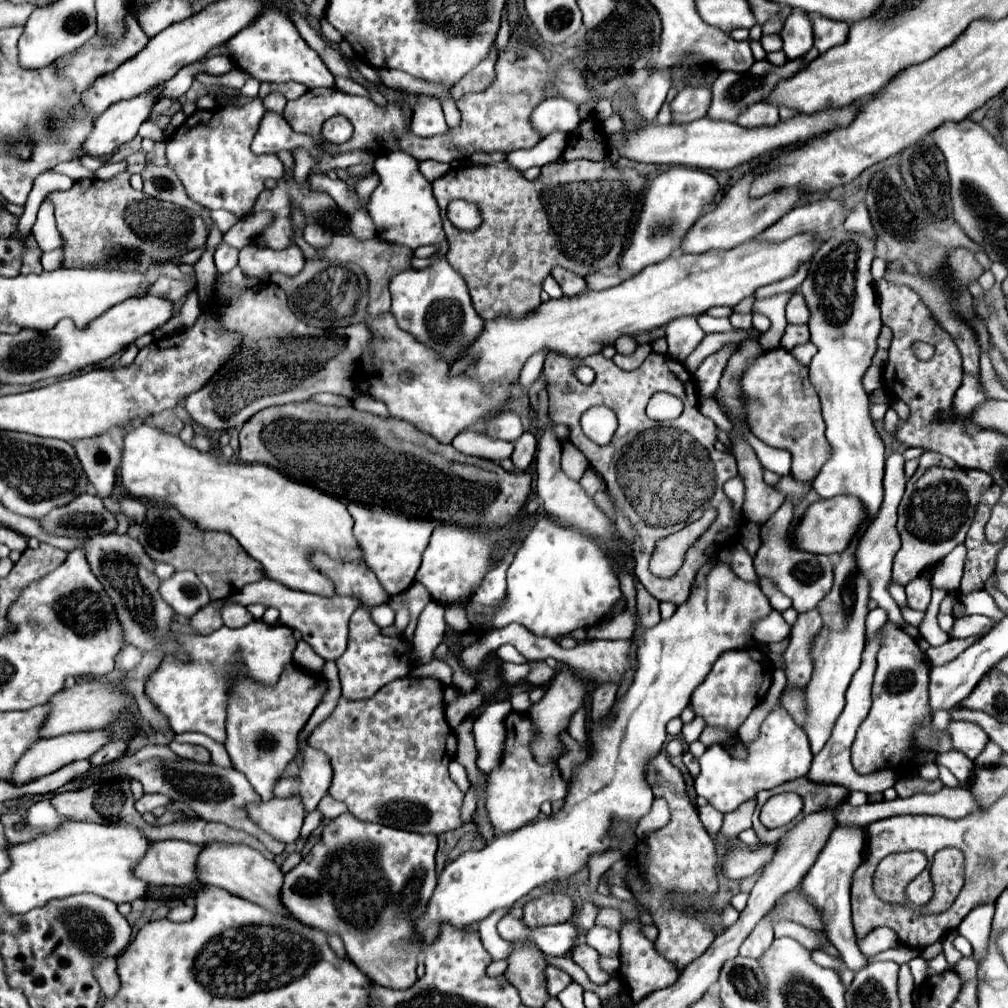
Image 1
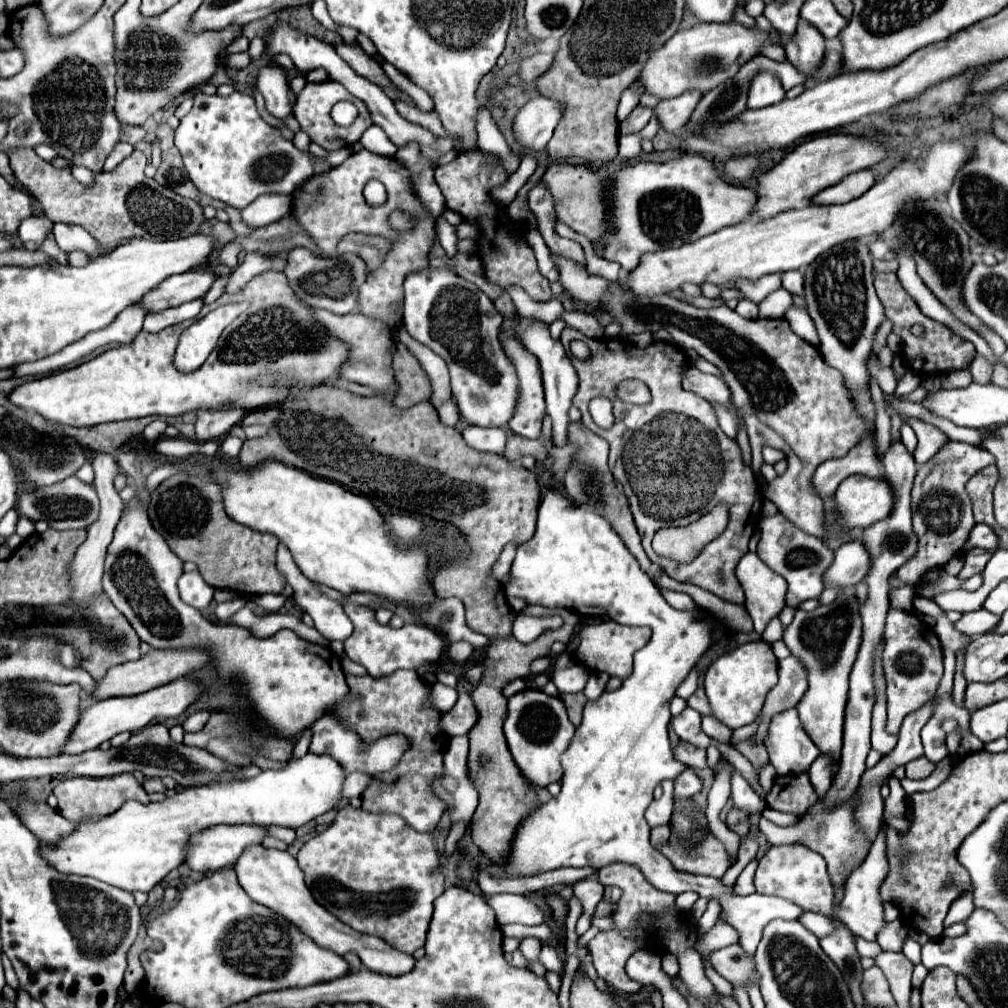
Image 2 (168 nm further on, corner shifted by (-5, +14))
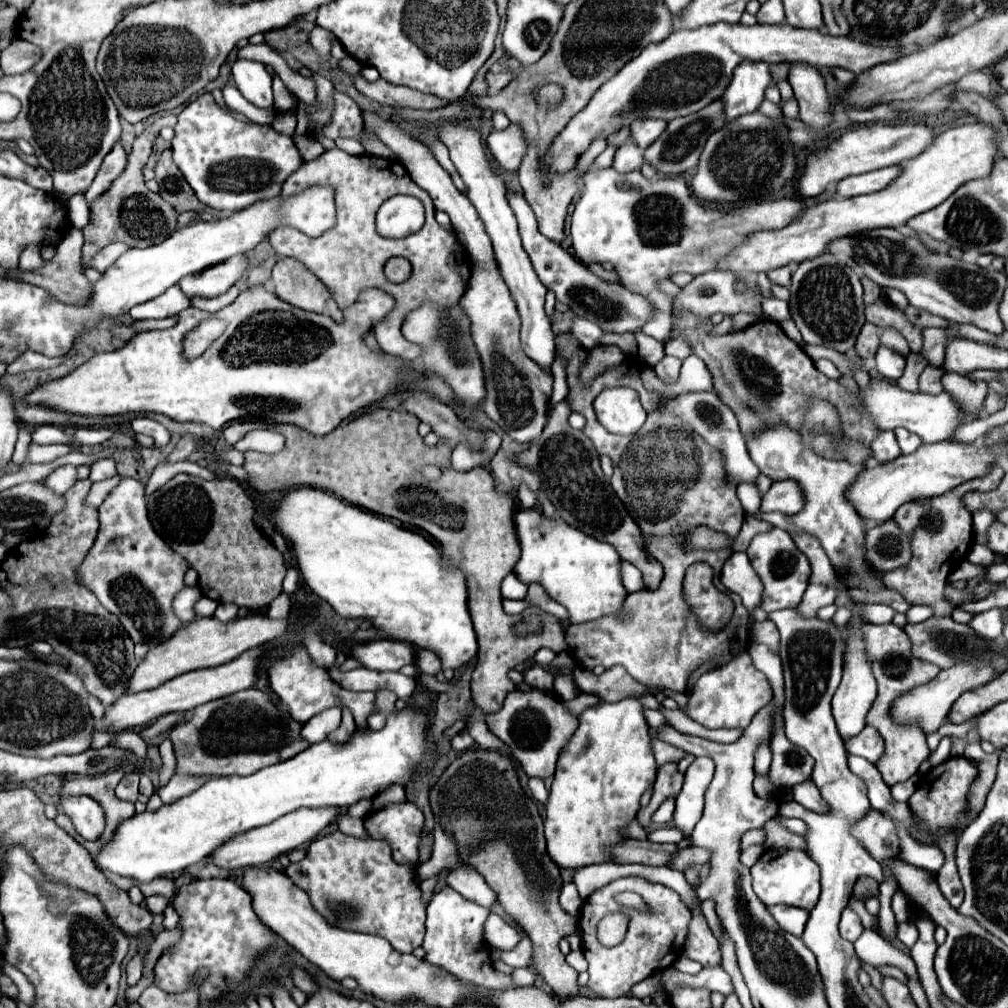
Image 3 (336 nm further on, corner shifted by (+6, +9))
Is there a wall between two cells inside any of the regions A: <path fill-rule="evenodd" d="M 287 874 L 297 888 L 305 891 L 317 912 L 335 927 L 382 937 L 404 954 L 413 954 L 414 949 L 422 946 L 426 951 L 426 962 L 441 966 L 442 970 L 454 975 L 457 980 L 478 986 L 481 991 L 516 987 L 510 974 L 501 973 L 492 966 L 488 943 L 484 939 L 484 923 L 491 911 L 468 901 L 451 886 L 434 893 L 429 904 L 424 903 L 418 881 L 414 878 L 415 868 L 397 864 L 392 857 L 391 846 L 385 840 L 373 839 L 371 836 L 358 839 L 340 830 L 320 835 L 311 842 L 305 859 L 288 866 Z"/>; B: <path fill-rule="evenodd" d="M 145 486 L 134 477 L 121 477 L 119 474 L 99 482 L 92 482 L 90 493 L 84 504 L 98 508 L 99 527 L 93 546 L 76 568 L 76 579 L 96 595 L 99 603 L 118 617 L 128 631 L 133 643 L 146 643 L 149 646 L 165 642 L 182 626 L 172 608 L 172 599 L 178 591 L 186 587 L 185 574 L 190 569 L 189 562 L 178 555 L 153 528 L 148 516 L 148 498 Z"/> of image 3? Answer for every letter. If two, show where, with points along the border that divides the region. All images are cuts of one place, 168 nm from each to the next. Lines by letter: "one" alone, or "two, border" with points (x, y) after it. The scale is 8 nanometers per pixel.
A: two, border (426, 904), (425, 931), (422, 945)
B: two, border (122, 478), (104, 497), (99, 508)

